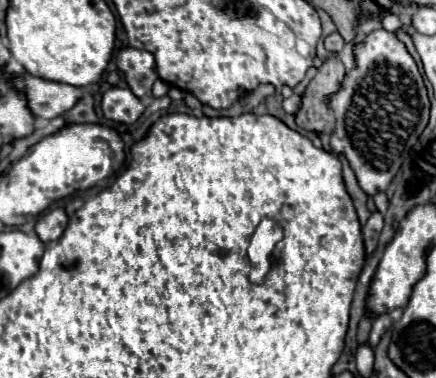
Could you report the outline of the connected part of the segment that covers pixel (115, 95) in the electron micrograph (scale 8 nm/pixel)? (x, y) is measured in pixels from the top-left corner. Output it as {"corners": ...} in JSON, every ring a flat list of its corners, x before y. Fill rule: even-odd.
{"corners":[[112,87,104,93,101,109,108,121,132,125,142,115,144,105,140,103,140,99,136,99,136,95,132,95,130,89]]}

